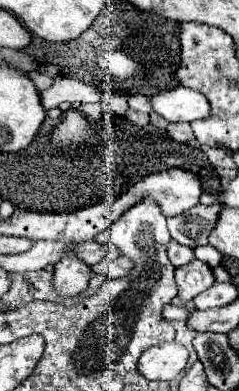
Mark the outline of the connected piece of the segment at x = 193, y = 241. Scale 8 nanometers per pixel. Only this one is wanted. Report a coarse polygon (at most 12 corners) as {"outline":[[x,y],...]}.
{"outline":[[197,204],[167,218],[171,238],[205,246],[221,204]]}

